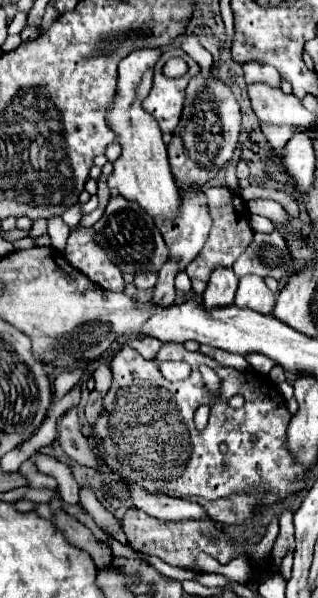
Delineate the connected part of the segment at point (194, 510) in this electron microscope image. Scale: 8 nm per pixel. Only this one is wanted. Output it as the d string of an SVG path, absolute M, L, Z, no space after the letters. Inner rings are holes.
M131 485L129 493L133 497L133 505L147 515L161 519L161 521L211 521L211 517L205 513L205 509L189 499L173 499L167 495L157 495L157 493L147 493L145 489Z

